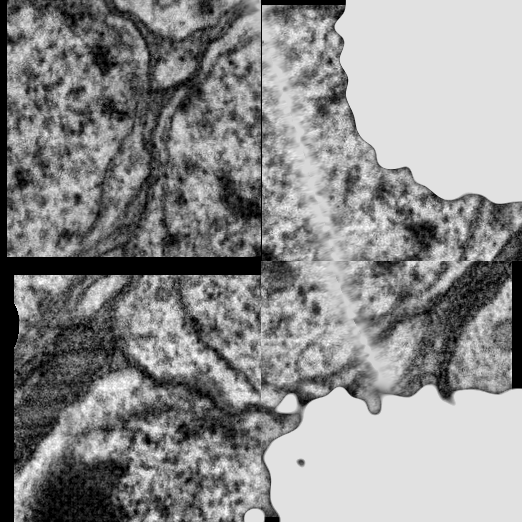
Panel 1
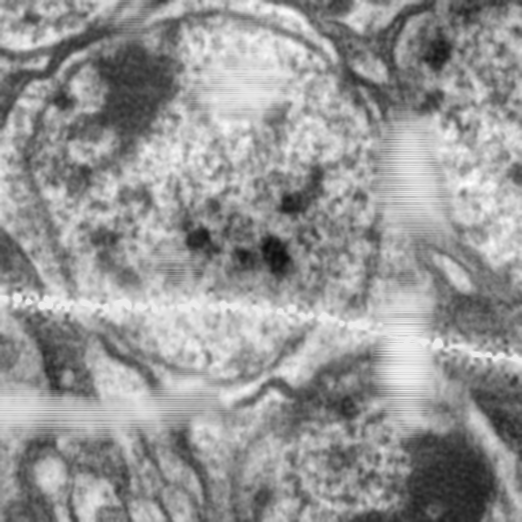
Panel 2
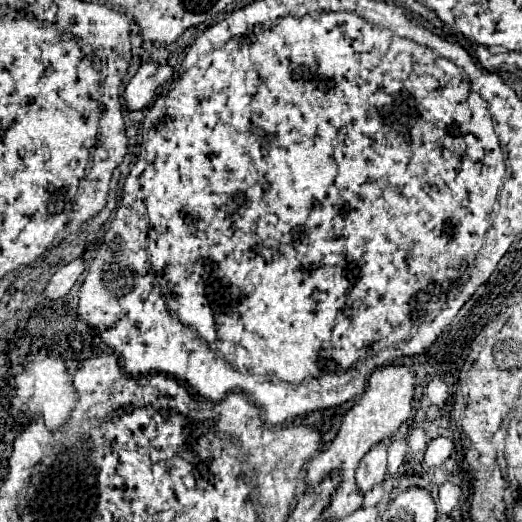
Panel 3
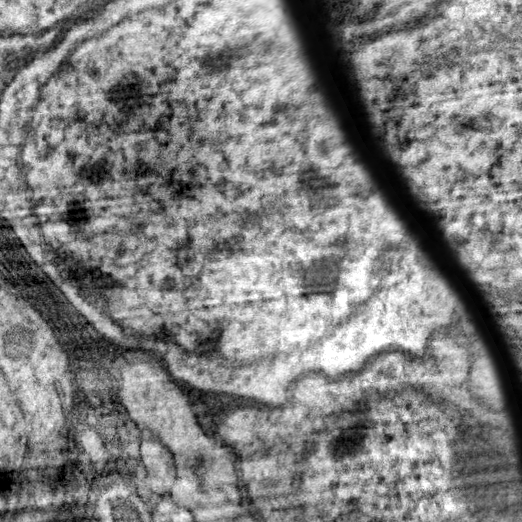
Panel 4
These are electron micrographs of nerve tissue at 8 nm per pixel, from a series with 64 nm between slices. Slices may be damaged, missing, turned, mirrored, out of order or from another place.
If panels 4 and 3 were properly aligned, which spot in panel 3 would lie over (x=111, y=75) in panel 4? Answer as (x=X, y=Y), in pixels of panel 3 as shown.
(x=421, y=92)

